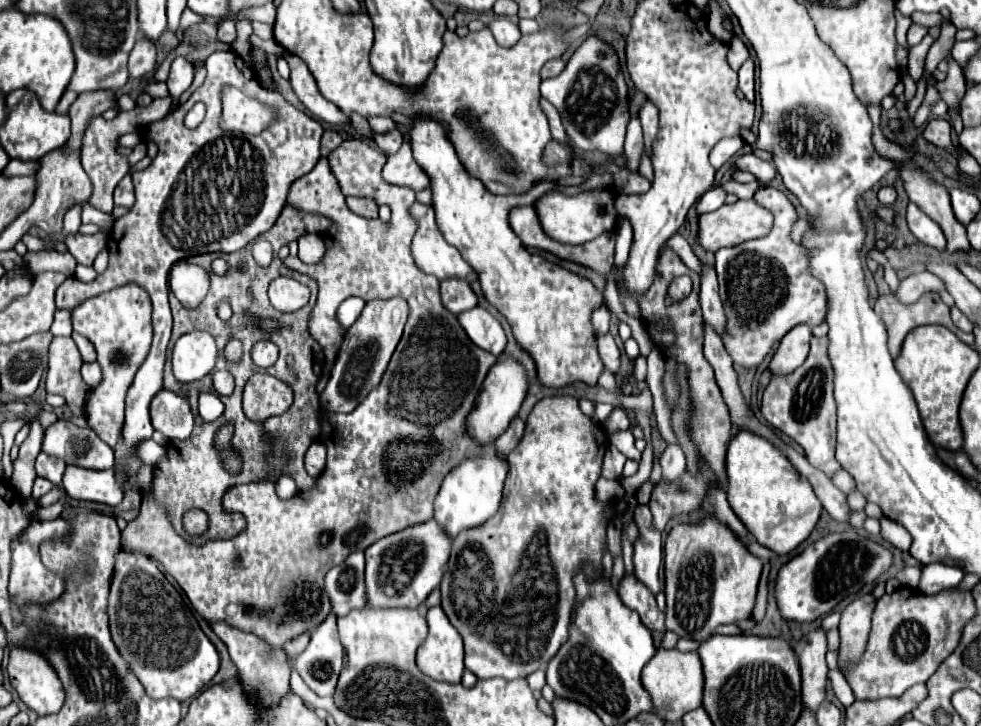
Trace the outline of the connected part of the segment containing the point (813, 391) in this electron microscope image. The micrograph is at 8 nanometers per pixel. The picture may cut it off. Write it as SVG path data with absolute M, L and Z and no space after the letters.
M812 338L812 348L806 362L792 374L780 380L770 380L760 406L760 412L768 420L768 424L796 440L804 448L810 464L818 466L826 476L832 476L836 470L840 470L840 464L834 458L836 402L832 390L834 370L828 358L828 338Z

